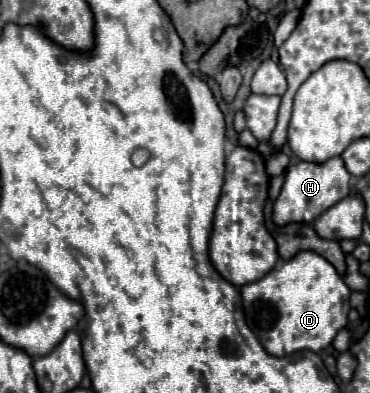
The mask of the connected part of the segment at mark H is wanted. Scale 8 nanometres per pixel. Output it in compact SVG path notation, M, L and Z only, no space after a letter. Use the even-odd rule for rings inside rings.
M339 156L323 162L323 164L311 164L311 162L297 162L289 166L285 174L285 184L281 188L281 194L273 206L273 222L283 226L289 222L313 222L319 214L323 214L327 208L349 196L349 172L345 170L345 164Z

